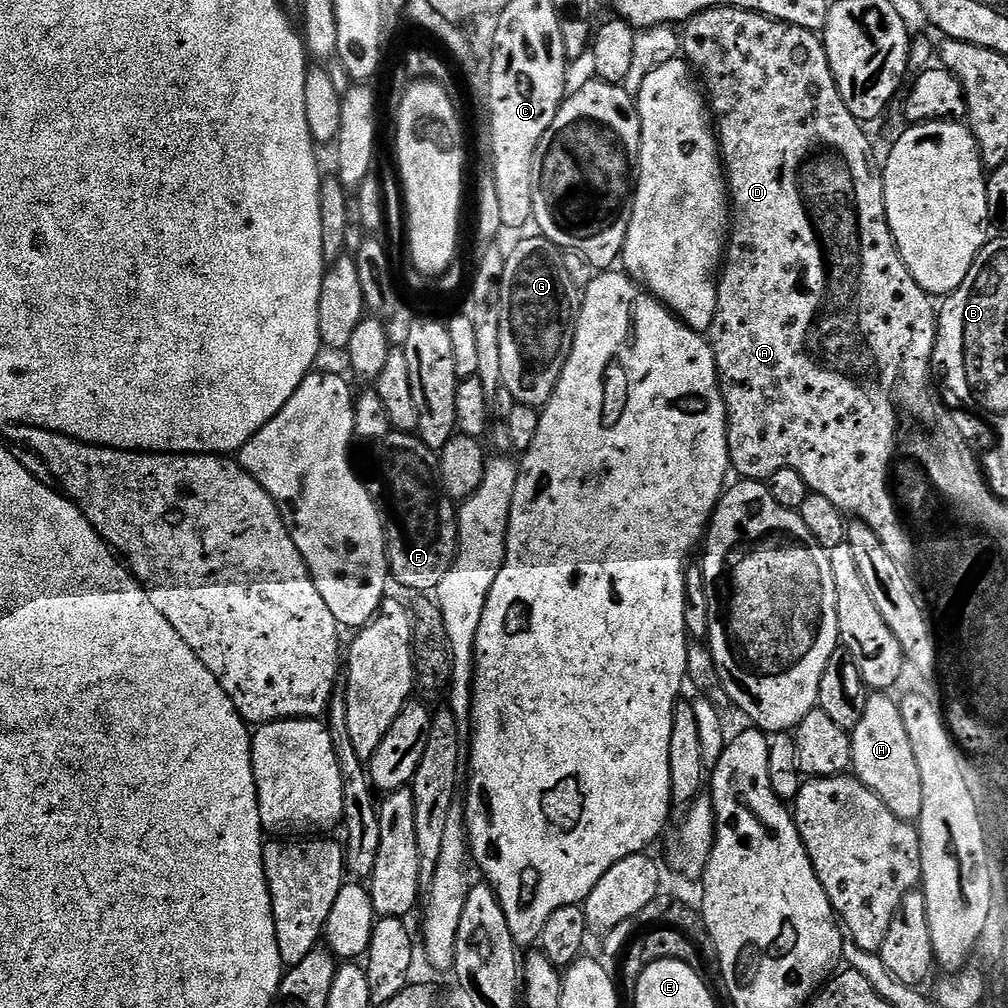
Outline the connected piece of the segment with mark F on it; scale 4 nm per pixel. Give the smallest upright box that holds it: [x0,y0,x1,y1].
[362,430,458,594]

